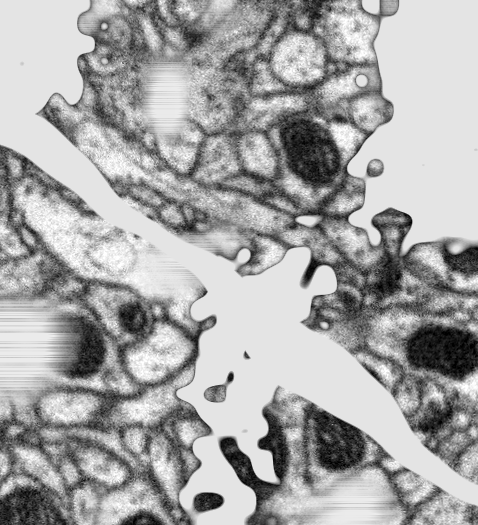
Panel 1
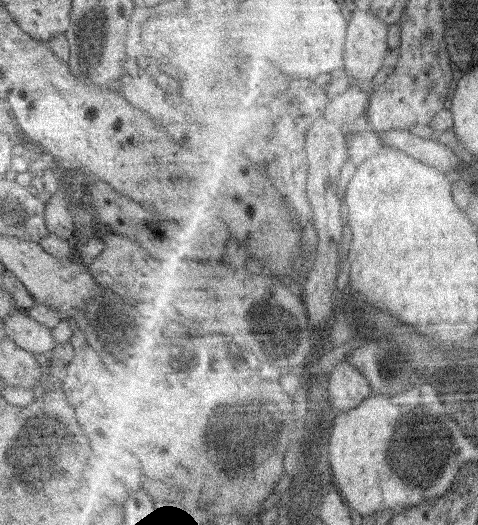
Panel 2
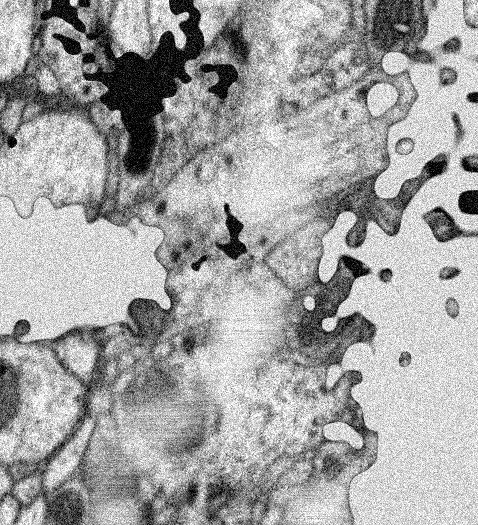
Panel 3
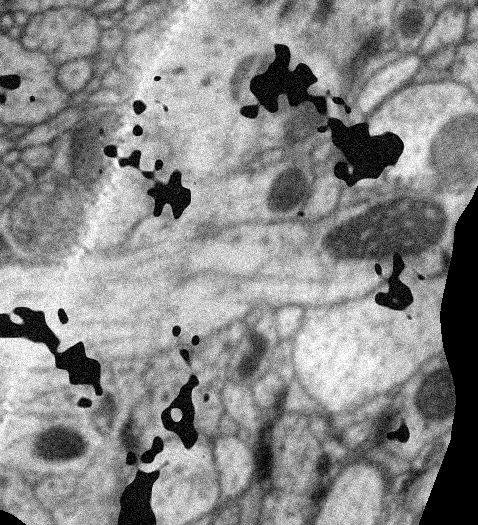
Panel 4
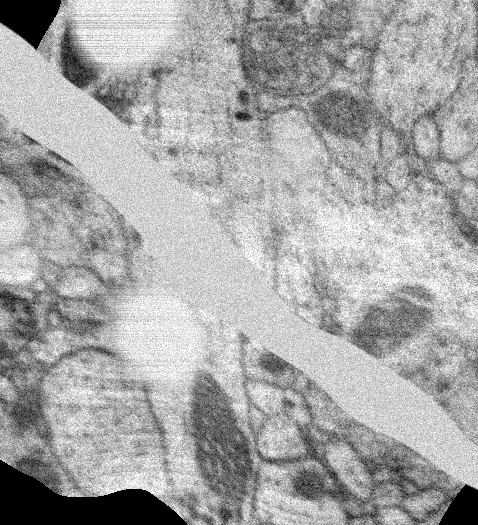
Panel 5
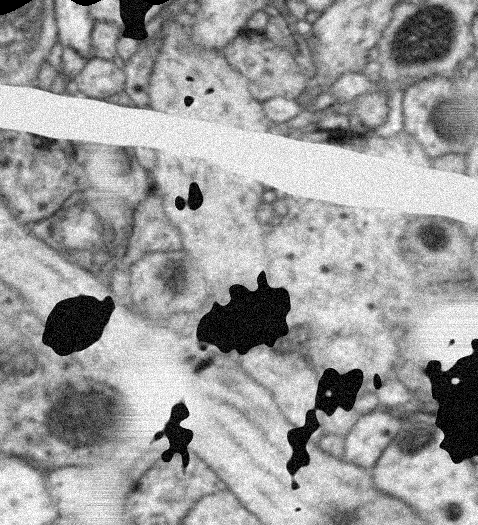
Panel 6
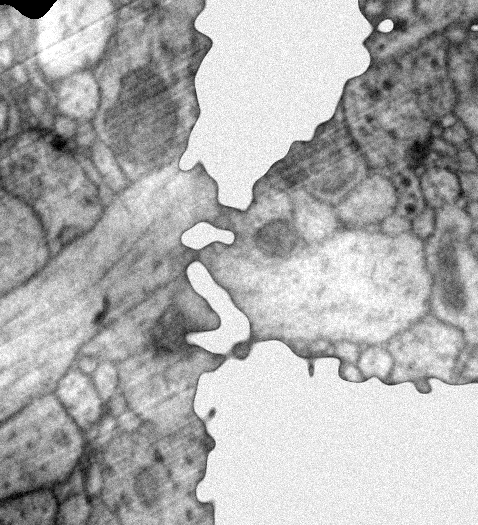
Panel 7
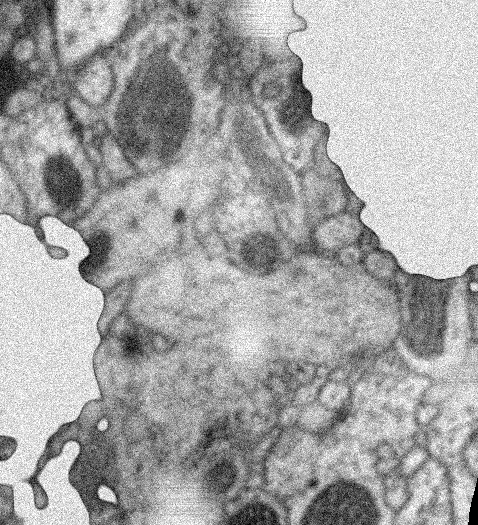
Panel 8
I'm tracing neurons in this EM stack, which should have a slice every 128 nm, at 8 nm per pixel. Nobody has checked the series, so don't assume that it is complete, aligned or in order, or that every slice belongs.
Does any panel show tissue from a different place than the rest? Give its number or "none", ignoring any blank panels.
1

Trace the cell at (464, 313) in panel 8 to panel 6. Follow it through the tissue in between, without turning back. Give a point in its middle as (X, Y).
(222, 14)

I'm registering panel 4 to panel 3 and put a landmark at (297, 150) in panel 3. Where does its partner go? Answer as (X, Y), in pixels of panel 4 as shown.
(103, 315)

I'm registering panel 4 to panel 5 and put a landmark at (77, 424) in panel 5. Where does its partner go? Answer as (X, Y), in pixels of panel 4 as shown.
(375, 368)

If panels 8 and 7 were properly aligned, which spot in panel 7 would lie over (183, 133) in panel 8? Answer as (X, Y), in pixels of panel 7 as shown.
(175, 133)

